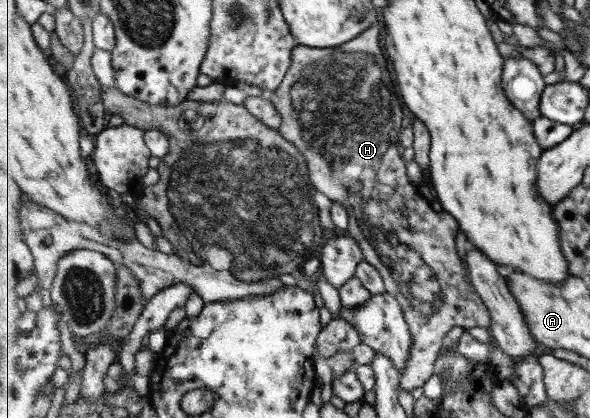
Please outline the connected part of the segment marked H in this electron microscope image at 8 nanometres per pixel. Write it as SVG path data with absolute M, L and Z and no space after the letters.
M378 21L361 36L338 47L313 48L299 45L296 50L293 50L293 65L291 69L289 69L284 82L274 90L269 98L282 115L282 124L278 131L290 143L295 144L299 151L305 154L305 157L308 159L308 166L310 167L310 178L317 191L325 194L332 202L335 200L341 202L347 208L347 211L351 215L348 233L359 242L364 259L380 271L386 286L386 291L394 295L402 305L408 326L413 332L414 342L410 358L408 359L406 368L402 372L401 388L415 394L417 388L423 387L433 375L437 374L440 354L446 345L444 340L447 339L446 335L453 327L461 327L464 329L483 327L490 329L489 327L491 327L493 319L483 298L479 295L476 287L473 286L471 272L468 269L467 263L463 263L461 257L459 257L459 253L457 253L455 239L457 239L457 233L459 233L460 230L459 220L454 218L449 212L435 211L435 209L431 207L431 198L425 197L423 193L421 193L421 189L418 185L411 182L409 175L407 175L407 167L405 167L403 160L403 149L400 144L400 130L402 130L401 127L403 127L403 117L409 113L405 108L402 97L399 97L398 87L395 87L395 81L393 81L395 75L391 75L391 71L389 71L387 55L385 55L385 51L381 49L379 35L381 35L381 21Z

